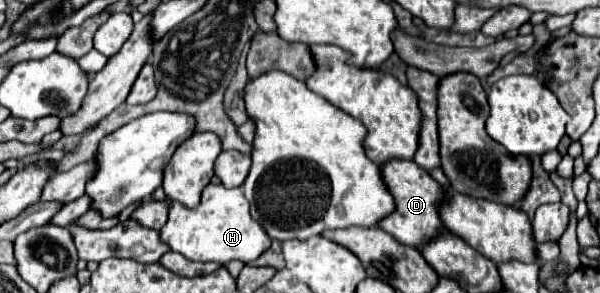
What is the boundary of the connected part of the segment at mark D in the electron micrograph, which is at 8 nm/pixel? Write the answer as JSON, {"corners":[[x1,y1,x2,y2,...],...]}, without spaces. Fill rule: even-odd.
{"corners":[[390,160,390,162,384,162,384,166,380,166,380,174,384,178,384,184,388,186,388,192,394,198,396,208,390,216,382,218,378,222,378,226,382,230,386,230,388,234,392,234,398,242,420,248,426,240,434,238,442,228,438,204,442,204,442,200,446,198,444,188,428,172,420,170,420,166,416,166,416,162]]}

